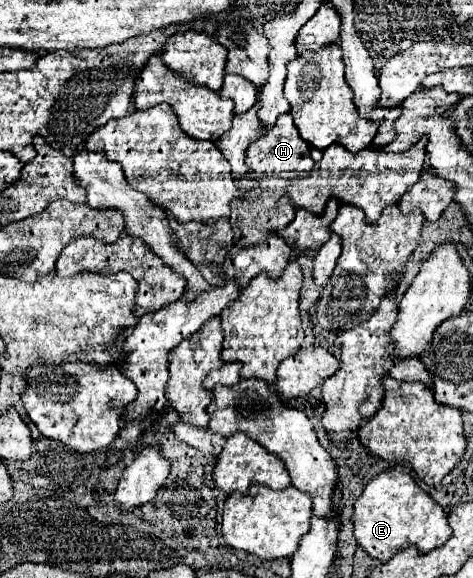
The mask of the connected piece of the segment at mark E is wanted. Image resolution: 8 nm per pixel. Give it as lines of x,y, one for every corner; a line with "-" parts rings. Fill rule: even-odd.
395,466
365,486
361,498
355,502
353,524
359,546
381,562
387,562
393,554
409,546
415,546
419,554
427,554
451,536
443,508
417,486
405,466

